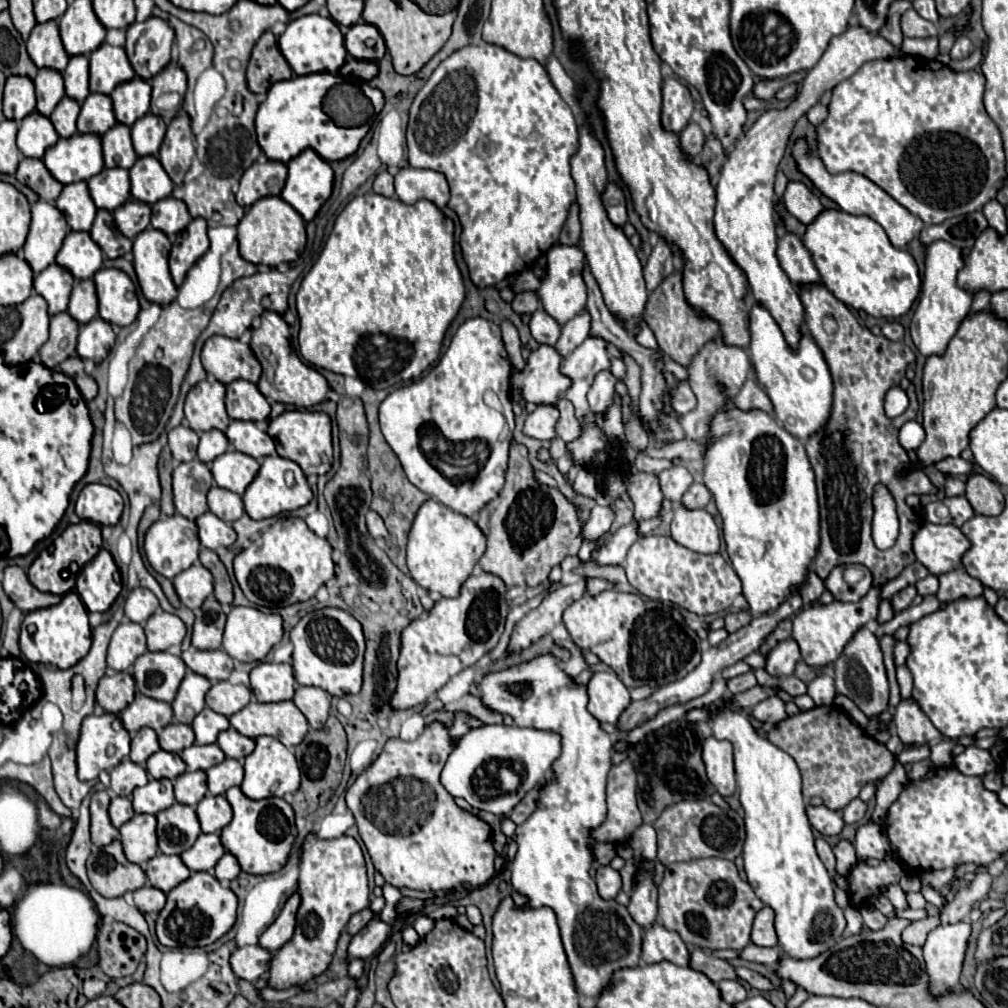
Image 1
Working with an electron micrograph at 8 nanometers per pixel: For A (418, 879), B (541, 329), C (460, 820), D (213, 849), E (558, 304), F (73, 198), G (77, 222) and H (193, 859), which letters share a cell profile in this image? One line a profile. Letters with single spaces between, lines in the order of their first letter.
A C
B
D H
E
F G

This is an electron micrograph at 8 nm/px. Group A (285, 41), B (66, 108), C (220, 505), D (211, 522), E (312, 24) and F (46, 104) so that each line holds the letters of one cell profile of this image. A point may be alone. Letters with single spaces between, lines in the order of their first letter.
A E
B
C
D
F

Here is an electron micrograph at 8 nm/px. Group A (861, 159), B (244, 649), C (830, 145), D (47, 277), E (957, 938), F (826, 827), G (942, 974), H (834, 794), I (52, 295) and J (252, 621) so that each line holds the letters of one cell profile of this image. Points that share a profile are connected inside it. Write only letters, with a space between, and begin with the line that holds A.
A C
B J
D I
E G
F
H

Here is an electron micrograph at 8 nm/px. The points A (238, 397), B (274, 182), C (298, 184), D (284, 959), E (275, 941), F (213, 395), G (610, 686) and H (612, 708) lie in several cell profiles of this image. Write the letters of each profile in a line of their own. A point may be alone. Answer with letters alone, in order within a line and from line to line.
A
B
C
D
E
F
G H

